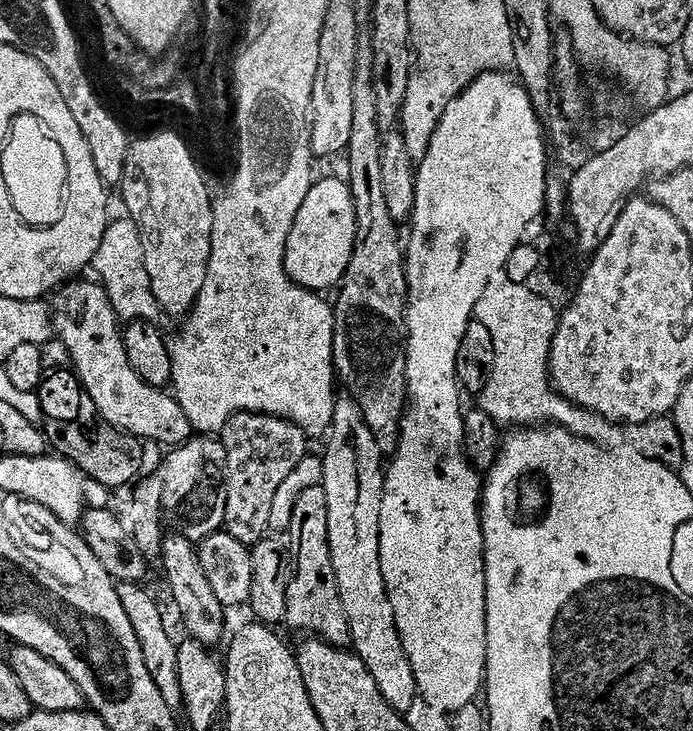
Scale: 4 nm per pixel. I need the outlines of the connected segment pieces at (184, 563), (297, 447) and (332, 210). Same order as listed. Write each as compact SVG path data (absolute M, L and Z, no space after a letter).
M182 534L176 536L163 537L158 548L158 556L164 559L164 576L168 579L168 584L172 587L172 600L176 603L176 608L180 611L180 616L184 619L184 628L189 637L197 640L199 644L215 646L224 636L224 616L226 609L222 602L218 602L214 590L210 587L210 582L206 579L206 574L202 570L202 562L197 545L188 540Z
M239 412L231 416L218 433L226 450L226 514L223 531L229 532L238 542L255 546L270 532L270 510L274 494L294 466L309 455L309 437L304 431L281 416L267 416L261 412Z
M347 179L320 180L313 183L310 194L302 202L286 238L284 265L286 274L298 286L324 294L335 288L348 273L350 258L356 245L354 198Z

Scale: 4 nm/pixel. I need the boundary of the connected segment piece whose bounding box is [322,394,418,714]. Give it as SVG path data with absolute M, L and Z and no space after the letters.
M344 394L337 399L334 406L334 418L332 426L326 433L326 441L328 440L328 449L322 452L324 462L324 483L323 488L326 490L326 507L328 507L330 518L328 519L328 533L330 534L330 562L334 562L334 578L338 582L338 594L342 598L342 610L346 610L346 618L350 626L350 634L352 635L351 651L355 652L356 657L360 659L366 666L366 670L370 670L370 674L377 684L378 690L382 690L382 698L386 698L386 702L390 702L390 706L394 711L404 714L407 713L417 699L416 679L414 678L414 670L410 666L410 662L406 658L406 650L402 646L402 638L398 634L398 626L394 622L394 606L390 606L390 598L386 590L386 582L382 578L382 562L380 561L380 518L384 515L384 507L382 506L382 494L384 493L384 478L386 475L385 461L380 461L382 449L374 438L372 431L362 418L362 412L358 406L358 402L354 402L354 398Z

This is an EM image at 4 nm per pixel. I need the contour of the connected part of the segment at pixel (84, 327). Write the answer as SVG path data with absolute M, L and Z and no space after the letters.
M76 278L65 283L51 297L50 311L54 317L55 335L58 340L60 336L64 343L72 359L71 367L79 376L82 387L90 394L102 419L119 432L137 436L142 442L153 440L156 444L165 444L168 450L193 439L192 417L178 403L175 395L142 382L142 378L134 374L134 366L130 366L130 358L126 358L121 325L116 325L116 307L110 302L104 285L95 279L84 279Z

